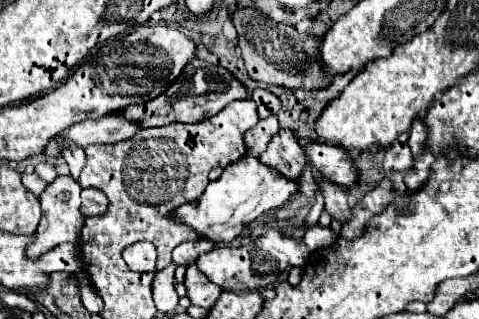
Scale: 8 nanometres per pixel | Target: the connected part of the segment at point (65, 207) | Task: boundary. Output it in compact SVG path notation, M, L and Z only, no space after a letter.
M58 176L48 188L42 192L40 204L42 204L42 220L36 228L36 238L32 244L26 246L26 256L30 260L38 260L48 250L56 248L62 242L78 242L78 234L82 230L84 216L80 212L80 192L82 188L72 176Z

